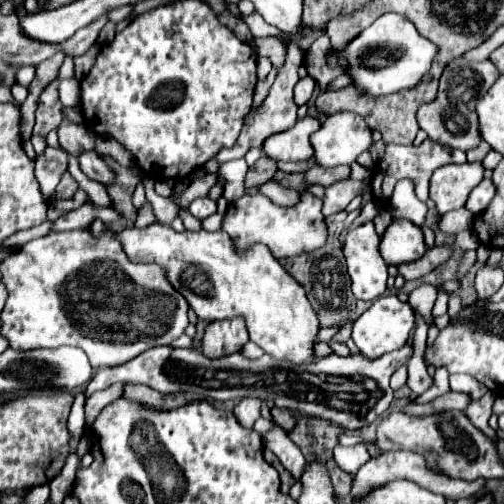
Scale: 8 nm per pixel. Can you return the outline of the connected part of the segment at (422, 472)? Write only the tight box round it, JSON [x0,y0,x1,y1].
[353,451,485,499]

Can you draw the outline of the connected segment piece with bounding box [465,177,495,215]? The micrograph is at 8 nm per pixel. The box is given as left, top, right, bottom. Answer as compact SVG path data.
M483 177L483 181L471 191L467 203L465 203L465 209L471 211L473 215L481 213L483 207L487 207L487 203L491 203L495 195L495 185L491 183L491 177Z

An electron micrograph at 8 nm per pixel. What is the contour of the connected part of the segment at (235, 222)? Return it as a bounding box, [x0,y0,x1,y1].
[221,191,327,259]

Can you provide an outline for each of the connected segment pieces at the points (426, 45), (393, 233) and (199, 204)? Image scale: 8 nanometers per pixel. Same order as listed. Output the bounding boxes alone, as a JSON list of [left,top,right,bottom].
[[329,13,437,95],[379,219,427,263],[189,197,217,219]]

